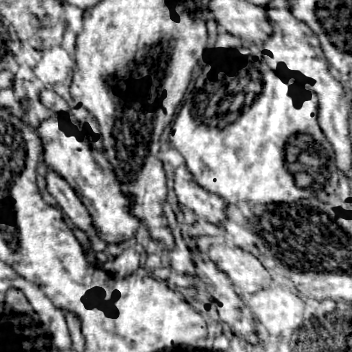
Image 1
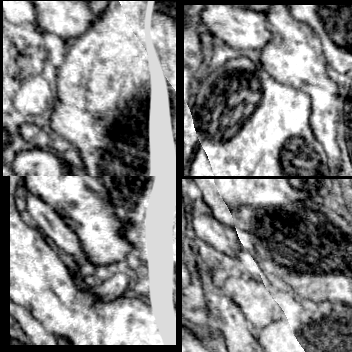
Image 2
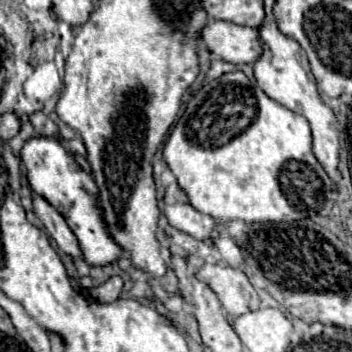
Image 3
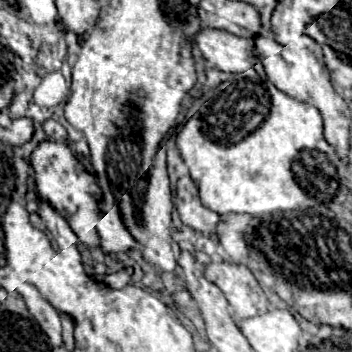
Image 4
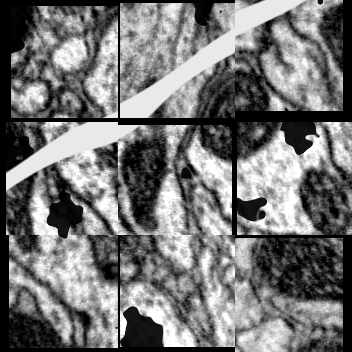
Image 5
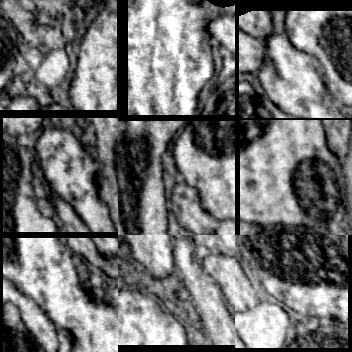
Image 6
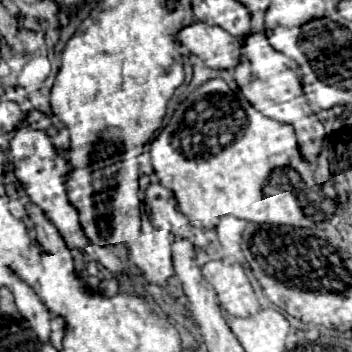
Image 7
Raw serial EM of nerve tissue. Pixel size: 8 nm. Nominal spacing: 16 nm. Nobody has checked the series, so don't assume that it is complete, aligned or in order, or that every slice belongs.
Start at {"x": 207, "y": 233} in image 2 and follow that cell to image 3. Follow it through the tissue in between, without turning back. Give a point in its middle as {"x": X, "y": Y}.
{"x": 178, "y": 212}

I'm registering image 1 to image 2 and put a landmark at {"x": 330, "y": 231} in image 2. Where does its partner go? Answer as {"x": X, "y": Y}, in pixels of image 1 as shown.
{"x": 333, "y": 230}

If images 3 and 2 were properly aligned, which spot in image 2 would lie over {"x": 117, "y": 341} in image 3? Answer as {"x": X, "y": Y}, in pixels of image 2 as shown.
{"x": 119, "y": 339}

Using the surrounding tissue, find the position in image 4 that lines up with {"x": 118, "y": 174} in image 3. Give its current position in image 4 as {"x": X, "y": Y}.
{"x": 121, "y": 177}

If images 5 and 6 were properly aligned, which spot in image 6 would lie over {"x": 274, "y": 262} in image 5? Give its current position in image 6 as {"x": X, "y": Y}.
{"x": 262, "y": 245}

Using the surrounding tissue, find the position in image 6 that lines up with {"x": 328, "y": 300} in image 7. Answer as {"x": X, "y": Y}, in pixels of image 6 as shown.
{"x": 326, "y": 290}

